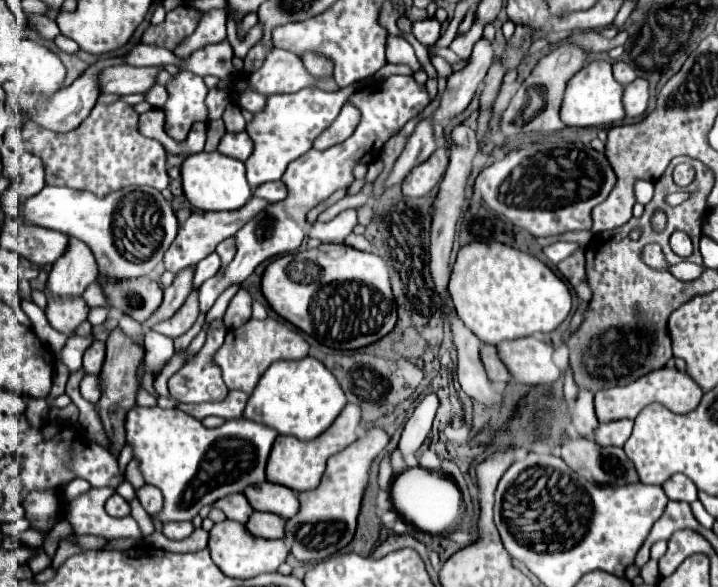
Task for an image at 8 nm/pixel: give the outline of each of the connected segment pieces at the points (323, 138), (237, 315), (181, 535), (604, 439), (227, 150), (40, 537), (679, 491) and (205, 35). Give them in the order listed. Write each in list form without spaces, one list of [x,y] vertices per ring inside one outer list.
[[[346,101],[340,115],[336,117],[336,121],[328,129],[324,129],[324,133],[320,133],[320,137],[316,137],[312,147],[322,151],[336,143],[342,143],[344,139],[348,139],[352,135],[352,131],[356,129],[358,123],[360,123],[360,111],[356,109],[356,105]]]
[[[240,289],[226,309],[224,323],[228,329],[234,329],[234,327],[244,325],[250,317],[252,317],[252,297],[246,289]]]
[[[190,521],[188,523],[164,523],[162,525],[162,533],[168,539],[186,539],[192,531],[194,531],[194,525]]]
[[[630,419],[600,423],[594,433],[594,441],[604,447],[608,447],[608,445],[622,447],[628,441],[628,437],[632,435],[632,427],[634,427],[634,421],[630,421]]]
[[[226,133],[218,145],[218,151],[228,157],[246,161],[254,151],[254,143],[248,133]]]
[[[28,529],[28,531],[20,533],[18,537],[20,537],[24,543],[32,545],[32,547],[38,547],[38,545],[42,545],[42,541],[44,541],[44,533],[40,533],[40,531],[34,531],[34,529]]]
[[[672,475],[672,481],[668,481],[662,489],[666,491],[668,499],[672,499],[672,501],[692,503],[698,499],[696,485],[690,479],[686,479],[684,475]]]
[[[210,9],[202,15],[196,31],[180,41],[174,49],[178,59],[188,59],[196,49],[202,49],[208,43],[220,43],[226,39],[226,11],[224,9]]]

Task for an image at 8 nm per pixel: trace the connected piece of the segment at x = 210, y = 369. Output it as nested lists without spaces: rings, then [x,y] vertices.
[[[224,327],[208,331],[206,343],[196,353],[196,357],[170,377],[168,389],[176,401],[180,403],[218,403],[226,399],[228,387],[222,381],[220,369],[212,363],[212,355],[224,343],[224,335],[226,335]]]

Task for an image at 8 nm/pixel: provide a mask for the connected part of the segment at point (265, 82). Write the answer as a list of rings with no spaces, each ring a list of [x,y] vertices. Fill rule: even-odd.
[[[276,47],[268,49],[262,67],[250,75],[250,81],[256,91],[260,89],[260,93],[266,95],[293,93],[305,87],[320,87],[326,91],[336,89],[336,85],[332,85],[334,81],[330,79],[314,81],[298,55]]]

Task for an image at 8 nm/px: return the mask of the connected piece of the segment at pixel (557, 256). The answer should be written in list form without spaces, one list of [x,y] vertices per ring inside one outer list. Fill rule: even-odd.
[[[556,241],[556,243],[548,245],[548,247],[544,247],[544,255],[546,255],[554,265],[558,265],[562,259],[568,259],[570,255],[574,255],[574,253],[576,253],[576,251],[580,251],[580,249],[582,249],[582,245],[580,245],[580,243]]]

